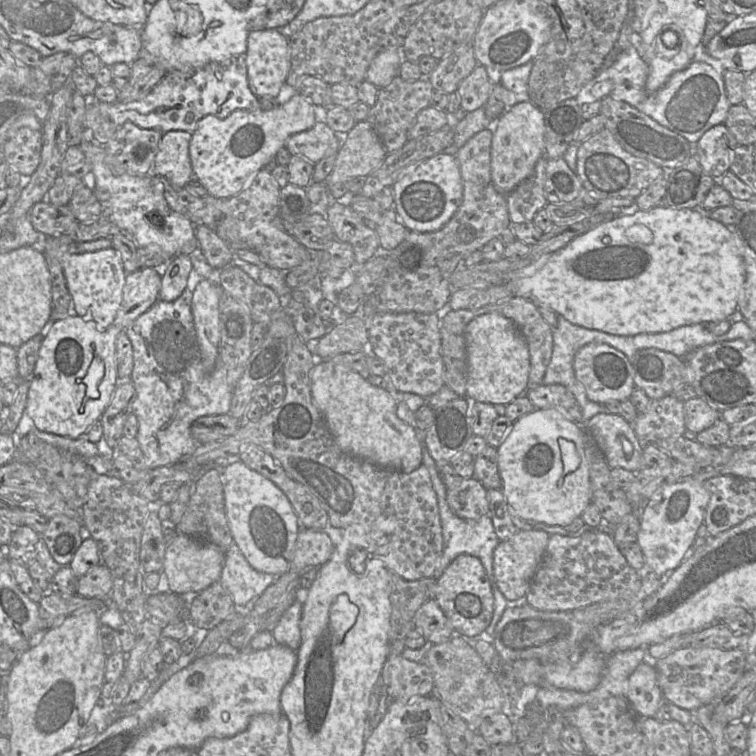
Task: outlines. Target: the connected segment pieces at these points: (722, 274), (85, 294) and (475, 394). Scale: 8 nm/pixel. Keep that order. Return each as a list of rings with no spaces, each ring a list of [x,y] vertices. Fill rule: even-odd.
[[[656,207],[647,211],[637,210],[631,215],[621,215],[598,225],[585,234],[576,237],[565,247],[551,253],[544,266],[533,276],[509,281],[505,285],[514,295],[532,301],[537,307],[550,308],[557,315],[563,316],[574,325],[613,335],[634,336],[641,333],[669,332],[686,325],[728,320],[728,317],[738,309],[738,296],[745,281],[745,276],[744,245],[735,231],[710,217],[699,214],[693,209]],[[632,225],[645,225],[650,229],[653,234],[651,243],[641,244],[630,240],[626,235],[626,230]]]
[[[113,248],[96,252],[64,253],[60,263],[77,316],[94,321],[99,330],[106,330],[117,317],[123,302],[127,273],[120,254]]]
[[[498,313],[473,318],[464,329],[467,347],[466,396],[478,402],[507,405],[526,395],[530,353],[526,339],[516,325]]]

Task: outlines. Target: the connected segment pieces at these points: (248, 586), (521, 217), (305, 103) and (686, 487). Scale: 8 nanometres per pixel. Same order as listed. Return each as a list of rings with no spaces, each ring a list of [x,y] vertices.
[[[233,542],[225,552],[219,582],[231,596],[236,607],[244,607],[253,598],[258,598],[279,576],[262,573],[248,563]]]
[[[545,155],[539,158],[531,174],[506,196],[512,223],[533,221],[535,214],[548,203],[544,195],[547,161]]]
[[[297,92],[271,110],[238,109],[223,119],[205,115],[191,132],[189,157],[193,180],[198,181],[213,197],[226,199],[235,196],[276,157],[291,135],[309,130],[315,123],[315,106]]]
[[[695,480],[663,486],[648,500],[640,516],[637,543],[640,546],[645,568],[662,577],[673,572],[684,559],[684,554],[692,545],[698,528],[704,523],[706,507],[710,494]]]

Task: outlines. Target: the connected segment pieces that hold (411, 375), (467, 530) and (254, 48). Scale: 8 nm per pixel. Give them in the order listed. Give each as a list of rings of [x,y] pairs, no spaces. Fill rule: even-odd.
[[[385,313],[372,318],[368,352],[383,361],[397,391],[427,398],[445,385],[441,356],[441,313]]]
[[[404,401],[397,402],[397,416],[407,423],[408,425],[412,426],[415,430],[416,437],[421,443],[422,447],[422,464],[428,469],[430,478],[433,484],[434,491],[437,495],[438,507],[439,507],[439,514],[440,514],[440,521],[442,526],[442,535],[443,535],[443,550],[441,558],[437,564],[437,567],[433,573],[432,578],[438,580],[441,575],[443,574],[444,570],[448,567],[448,565],[460,554],[468,554],[478,558],[483,567],[485,568],[486,574],[489,578],[489,582],[492,587],[493,596],[494,596],[494,613],[492,616],[492,620],[489,626],[484,630],[483,633],[479,637],[473,638],[489,638],[492,637],[494,641],[494,631],[498,621],[501,619],[505,609],[507,608],[507,600],[504,595],[499,590],[496,580],[494,578],[493,573],[493,553],[497,545],[499,544],[499,539],[495,533],[493,522],[490,516],[485,515],[482,516],[479,520],[475,519],[462,519],[456,516],[448,506],[447,499],[446,499],[446,491],[447,487],[441,481],[438,471],[437,471],[437,463],[431,456],[427,446],[426,446],[426,434],[427,431],[420,430],[415,421],[415,414],[412,412],[407,404]]]
[[[277,29],[252,31],[247,38],[248,86],[258,98],[277,97],[290,68],[289,38]]]

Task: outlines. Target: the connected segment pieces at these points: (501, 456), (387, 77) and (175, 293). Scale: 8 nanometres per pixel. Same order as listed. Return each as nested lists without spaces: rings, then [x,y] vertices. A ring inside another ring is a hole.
[[[555,408],[535,409],[517,419],[503,443],[497,447],[502,492],[512,516],[548,526],[568,526],[580,517],[591,502],[589,463],[585,455],[585,435],[579,426]]]
[[[389,48],[378,53],[369,64],[365,80],[378,89],[387,86],[399,75],[402,61],[402,48]]]
[[[189,255],[174,257],[162,275],[161,302],[173,303],[186,291],[193,265]]]

